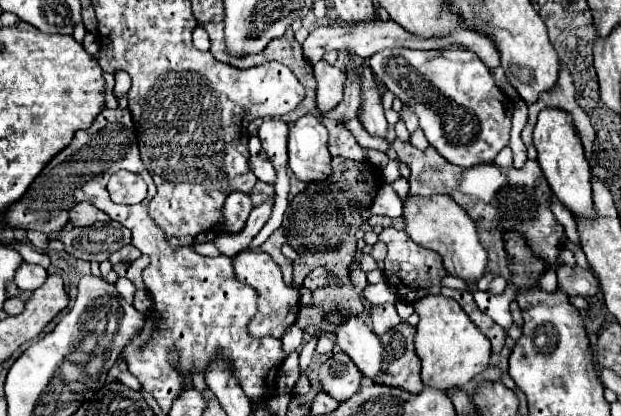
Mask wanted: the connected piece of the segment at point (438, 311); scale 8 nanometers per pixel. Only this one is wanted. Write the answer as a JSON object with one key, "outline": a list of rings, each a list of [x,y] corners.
{"outline":[[[426,295],[414,301],[414,311],[420,315],[414,349],[422,361],[422,381],[426,385],[442,391],[450,387],[462,387],[488,367],[490,341],[470,321],[470,317],[466,317],[464,309],[454,299],[444,295]]]}

